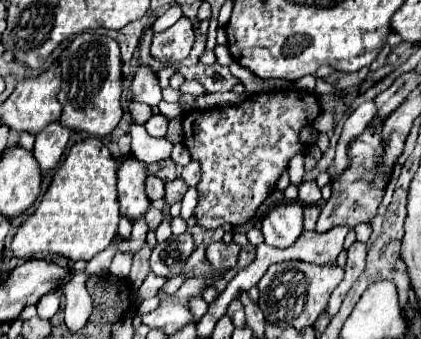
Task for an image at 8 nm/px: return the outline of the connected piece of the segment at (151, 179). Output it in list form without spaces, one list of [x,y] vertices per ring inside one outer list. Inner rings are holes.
[[[148,176],[146,178],[146,196],[150,198],[150,200],[158,200],[158,198],[164,198],[164,182],[160,180],[160,178],[156,178],[156,176]]]

